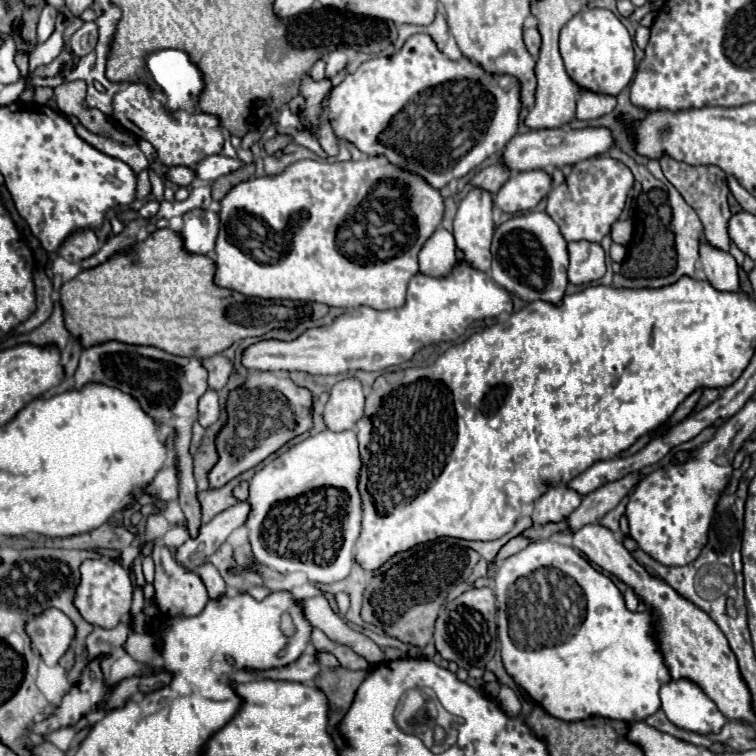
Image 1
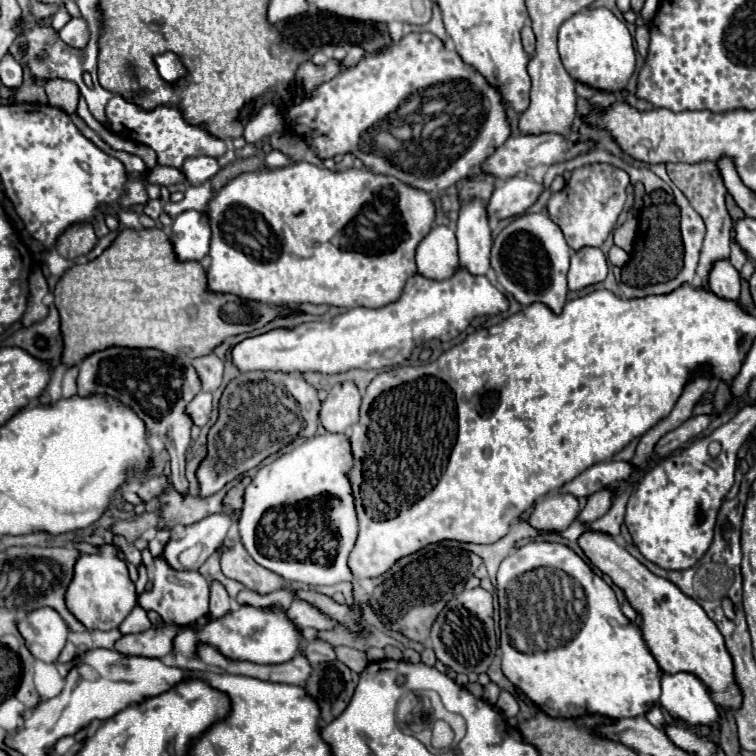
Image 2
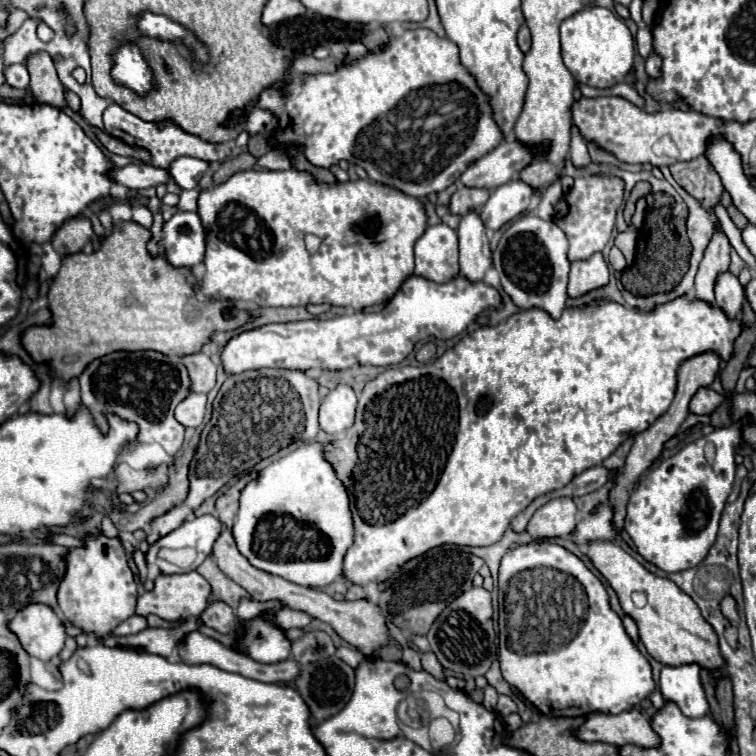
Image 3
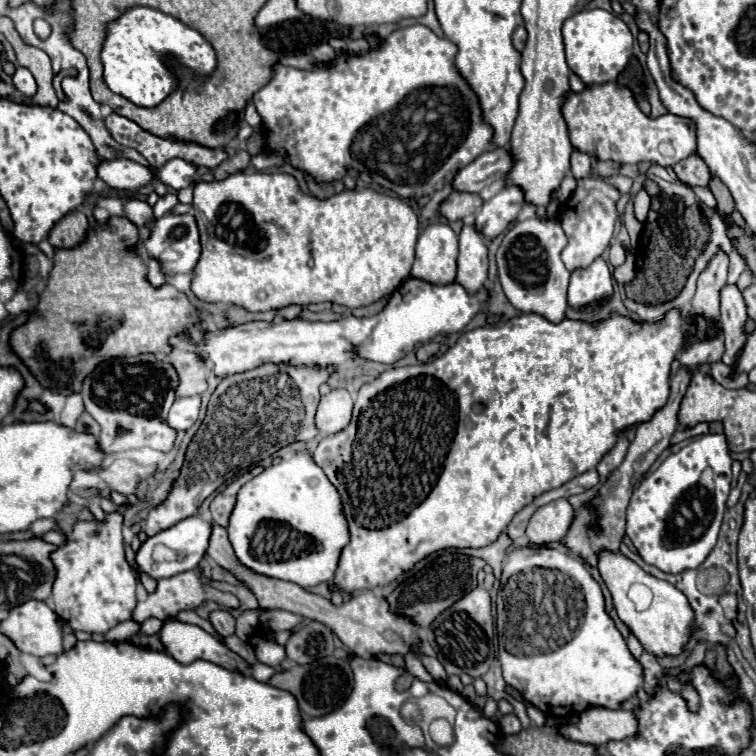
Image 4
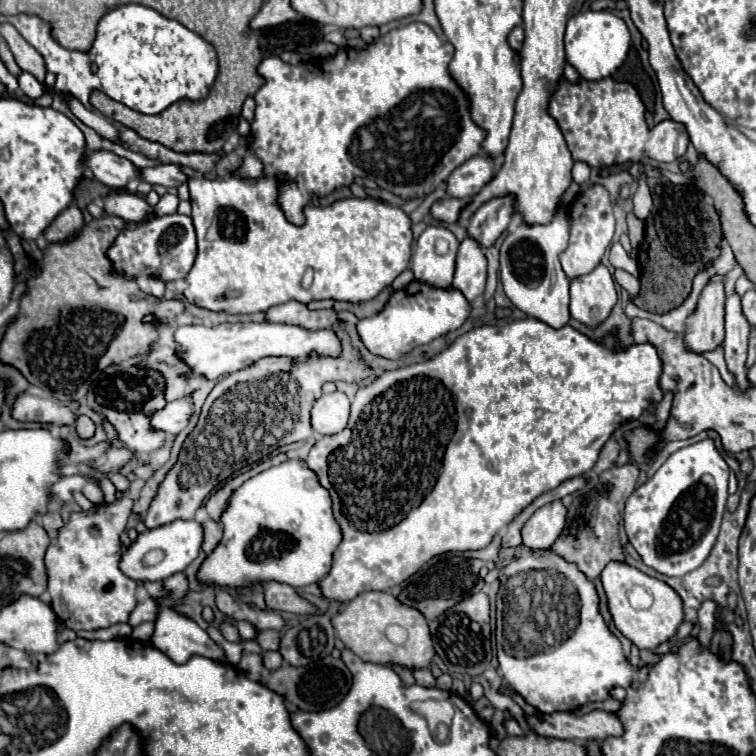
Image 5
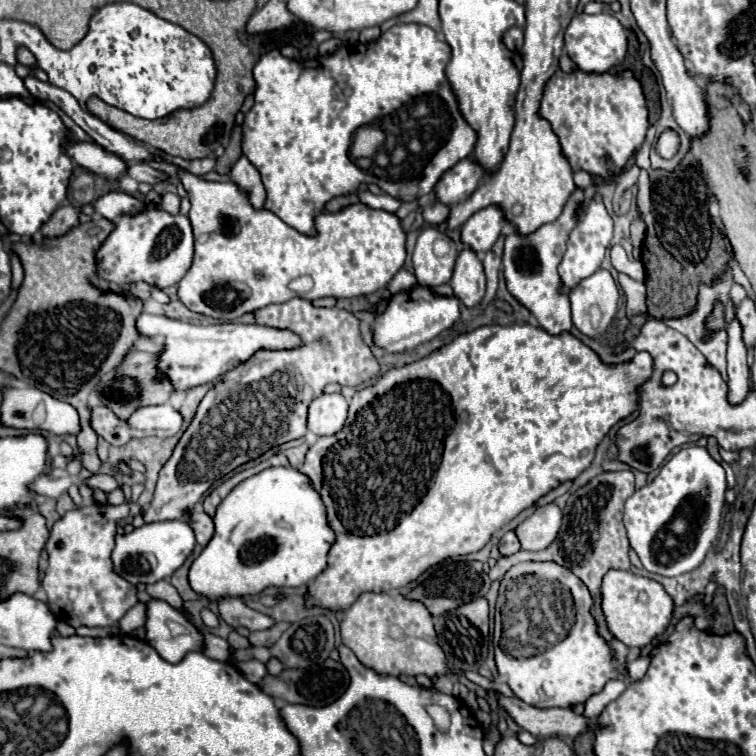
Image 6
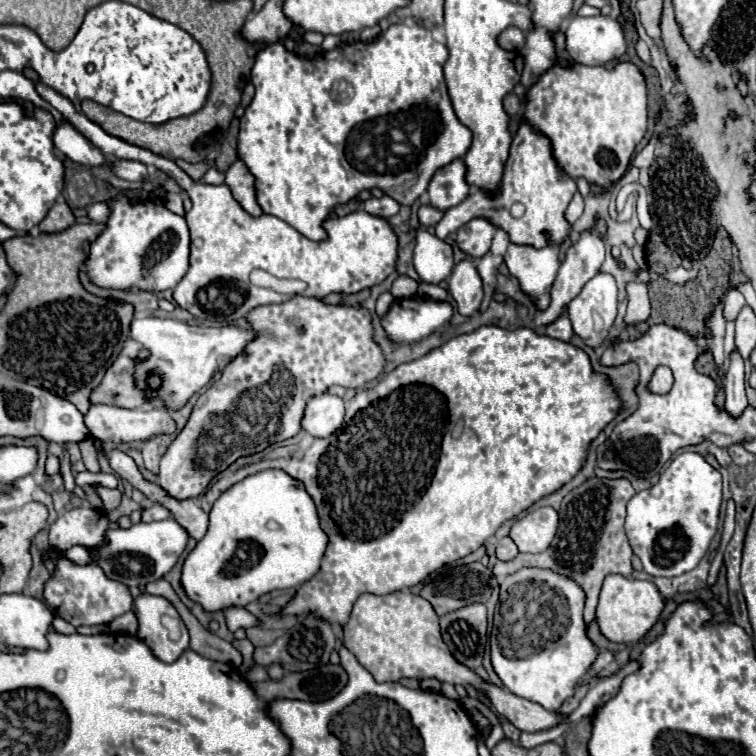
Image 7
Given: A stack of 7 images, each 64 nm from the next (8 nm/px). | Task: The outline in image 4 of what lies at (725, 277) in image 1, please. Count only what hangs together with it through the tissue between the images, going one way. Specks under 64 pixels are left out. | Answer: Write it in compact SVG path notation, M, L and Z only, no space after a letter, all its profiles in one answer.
M724 286L722 292L720 292L720 312L722 312L722 318L720 318L720 324L722 324L722 330L724 330L724 336L726 336L726 352L722 356L722 360L726 364L734 364L740 350L744 348L746 344L746 320L748 320L748 314L746 314L746 304L742 300L742 294L736 286Z

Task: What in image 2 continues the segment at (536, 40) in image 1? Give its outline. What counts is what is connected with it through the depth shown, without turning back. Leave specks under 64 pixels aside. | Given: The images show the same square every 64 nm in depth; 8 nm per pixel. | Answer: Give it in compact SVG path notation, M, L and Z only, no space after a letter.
M526 24L526 26L522 28L522 46L524 46L524 50L526 50L530 56L534 54L534 32L532 32L530 24Z

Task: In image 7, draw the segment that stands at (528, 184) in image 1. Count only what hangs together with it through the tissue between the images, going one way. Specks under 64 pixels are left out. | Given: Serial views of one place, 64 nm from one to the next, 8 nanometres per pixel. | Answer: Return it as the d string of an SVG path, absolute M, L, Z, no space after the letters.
M474 218L468 222L468 226L462 226L458 230L456 244L466 256L482 258L490 250L494 232L496 232L494 224L490 224L488 220L482 220L482 218Z

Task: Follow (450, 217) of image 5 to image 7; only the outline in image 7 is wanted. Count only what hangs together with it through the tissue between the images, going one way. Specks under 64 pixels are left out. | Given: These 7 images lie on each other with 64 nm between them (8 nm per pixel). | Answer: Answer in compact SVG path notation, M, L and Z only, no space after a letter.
M420 206L418 208L418 220L422 226L436 226L440 218L442 218L442 212L432 208L432 206Z

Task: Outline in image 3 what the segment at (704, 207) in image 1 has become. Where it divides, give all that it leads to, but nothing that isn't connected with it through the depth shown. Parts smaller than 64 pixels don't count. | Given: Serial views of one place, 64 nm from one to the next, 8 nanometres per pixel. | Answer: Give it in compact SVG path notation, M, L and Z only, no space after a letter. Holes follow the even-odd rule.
M698 156L696 160L688 162L676 162L670 166L670 172L674 180L694 198L702 200L704 208L712 210L712 206L718 202L724 186L710 166L710 162L704 156ZM714 234L712 242L706 248L704 260L700 262L698 274L696 274L696 300L708 300L708 304L716 302L716 296L712 296L712 288L716 286L716 276L720 272L728 272L730 264L730 242L724 234Z

